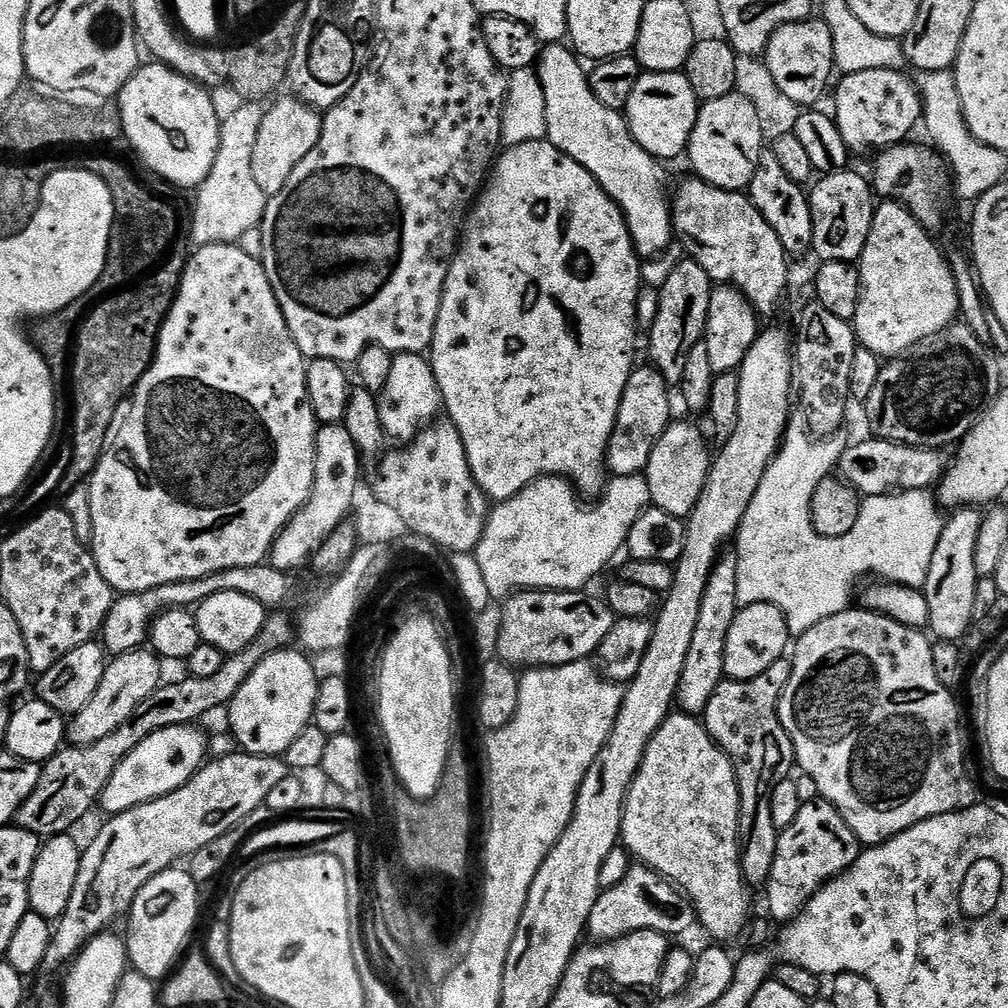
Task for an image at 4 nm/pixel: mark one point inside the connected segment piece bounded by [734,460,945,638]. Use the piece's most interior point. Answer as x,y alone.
781,560

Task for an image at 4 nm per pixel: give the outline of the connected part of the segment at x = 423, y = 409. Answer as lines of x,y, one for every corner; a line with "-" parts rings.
401,352
393,355
392,365
390,366
390,379
386,382
384,389
378,394
378,403
380,405
380,417
382,418
385,437
389,441
415,441
416,437
437,419
435,416
441,415
442,412
440,387
434,378
434,370
431,363
423,355
415,352

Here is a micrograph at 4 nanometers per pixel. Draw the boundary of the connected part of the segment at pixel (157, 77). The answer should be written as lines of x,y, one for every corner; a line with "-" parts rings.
148,63
137,68
118,93
123,135
126,140
128,136
150,171
180,188
195,189
210,174
218,154
221,113
216,113
206,87
181,76
167,64

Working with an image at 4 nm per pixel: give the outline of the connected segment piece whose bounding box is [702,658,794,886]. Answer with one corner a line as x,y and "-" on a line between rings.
785,658
774,662
770,670
762,670
758,678
749,680
723,679
714,690
706,710
702,714
702,723
705,730
711,734
716,745
727,754
736,771
736,781
740,791
740,843
742,853
740,861
744,870
744,879
749,885
767,885
768,875
774,866
776,853
776,837
778,830
774,826
774,818
770,818
771,787
777,780
785,779
788,772
794,768
794,749
784,727
780,725
780,692
784,684
790,682
791,659

